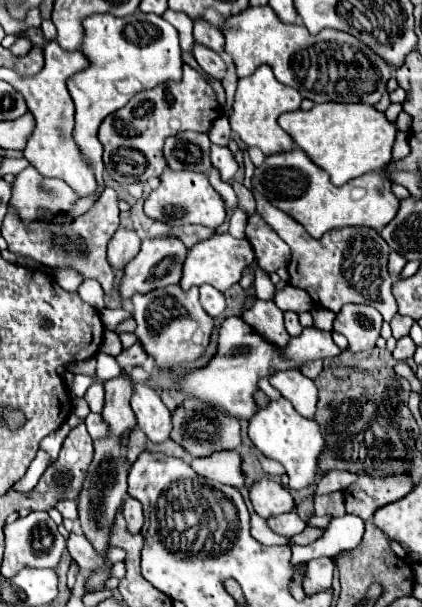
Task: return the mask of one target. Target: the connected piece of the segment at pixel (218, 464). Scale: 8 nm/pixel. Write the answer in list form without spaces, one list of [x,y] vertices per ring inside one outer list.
[[[219,450],[205,458],[193,458],[191,468],[205,476],[213,478],[221,484],[229,484],[241,488],[245,484],[245,474],[241,470],[241,456],[237,450]]]

